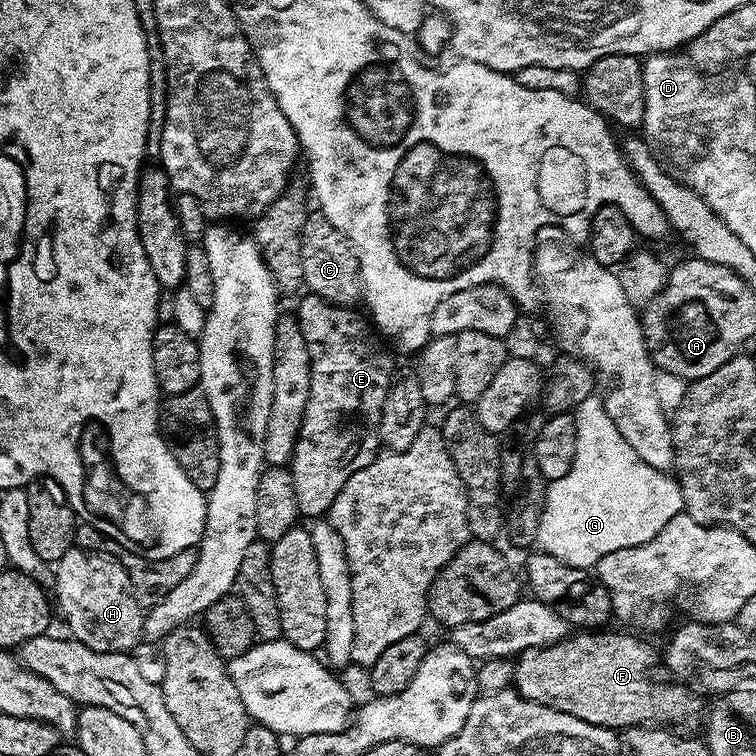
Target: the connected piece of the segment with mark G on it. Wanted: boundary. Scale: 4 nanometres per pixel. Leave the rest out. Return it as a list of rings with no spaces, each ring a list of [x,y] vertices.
[[[599,395],[586,398],[586,402],[574,409],[578,426],[578,454],[574,454],[574,466],[566,478],[558,478],[547,485],[548,493],[544,499],[542,522],[538,526],[536,544],[539,551],[548,552],[563,564],[575,568],[591,569],[606,554],[614,550],[626,550],[650,542],[678,513],[685,511],[684,495],[680,481],[667,471],[650,466],[630,446],[626,438],[614,426],[610,414],[604,409],[604,401]]]

